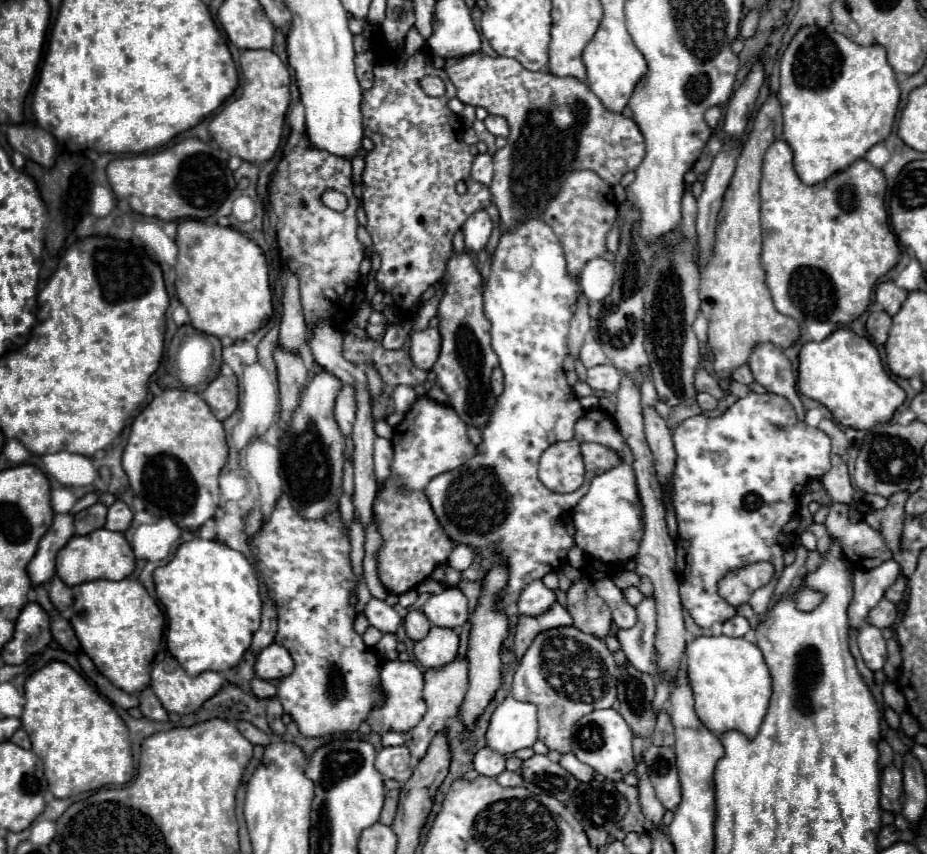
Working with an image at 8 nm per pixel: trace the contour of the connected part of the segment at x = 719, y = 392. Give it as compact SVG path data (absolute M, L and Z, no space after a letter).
M698 367L698 373L696 373L696 381L694 383L696 383L696 391L706 391L706 393L714 395L718 401L726 397L726 391L718 385L716 377L710 375L704 367Z

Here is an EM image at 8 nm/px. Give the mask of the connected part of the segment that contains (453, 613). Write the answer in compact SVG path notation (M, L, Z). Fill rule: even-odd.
M446 587L440 595L432 595L422 611L432 625L456 629L468 621L468 599L460 589Z

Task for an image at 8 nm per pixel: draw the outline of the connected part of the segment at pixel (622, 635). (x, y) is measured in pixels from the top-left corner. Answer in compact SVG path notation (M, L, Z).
M644 599L638 607L638 623L632 629L618 629L616 637L628 661L644 673L654 675L654 637L656 637L656 607L654 599Z

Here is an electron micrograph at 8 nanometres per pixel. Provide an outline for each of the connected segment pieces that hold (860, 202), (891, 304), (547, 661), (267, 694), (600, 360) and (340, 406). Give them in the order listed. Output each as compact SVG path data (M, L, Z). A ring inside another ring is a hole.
M782 139L770 145L764 155L760 183L760 218L764 239L761 263L766 271L766 283L770 287L774 307L780 313L796 319L798 323L802 323L806 317L816 317L836 325L850 325L868 309L876 281L900 259L896 237L888 227L884 191L886 179L882 171L872 167L866 159L856 161L842 173L836 173L824 185L806 187L792 167L790 145Z
M886 281L886 283L880 283L876 287L876 303L882 307L882 311L886 311L890 317L894 317L902 303L906 301L908 297L908 291L900 289L894 285L894 281Z
M576 627L540 633L514 673L512 697L538 707L540 741L558 753L570 753L572 727L596 709L610 709L616 701L616 661L606 643Z
M254 677L254 679L252 679L252 693L254 693L256 697L260 697L260 699L270 699L270 697L276 697L278 687L272 685L272 683L268 683L268 681L264 681L264 679Z
M588 339L580 351L580 361L584 363L586 369L596 367L596 365L604 365L606 363L606 355L602 353L602 347L598 345L598 341Z
M344 385L336 397L336 405L334 405L334 417L336 423L342 431L342 435L350 435L352 433L352 425L354 425L354 413L356 413L356 401L354 401L354 391Z

